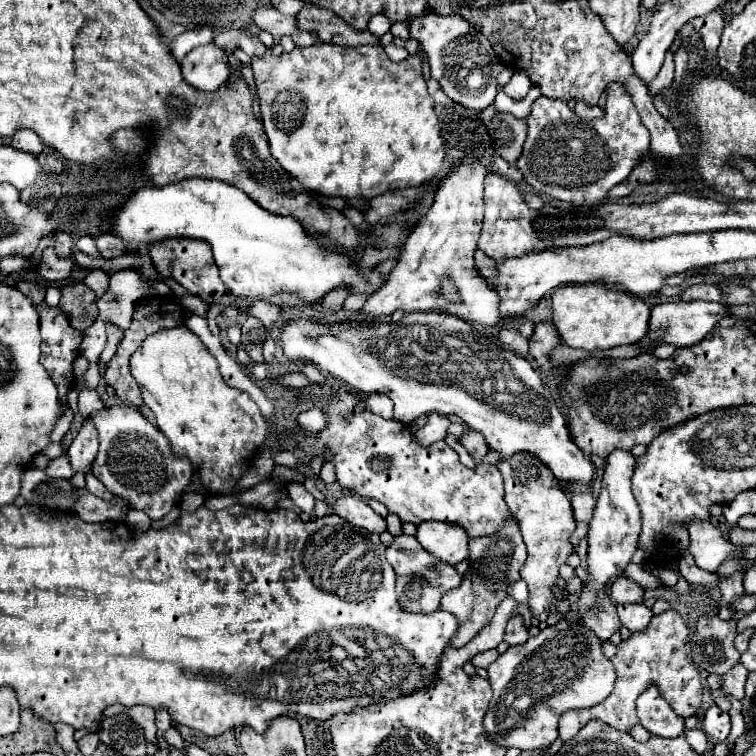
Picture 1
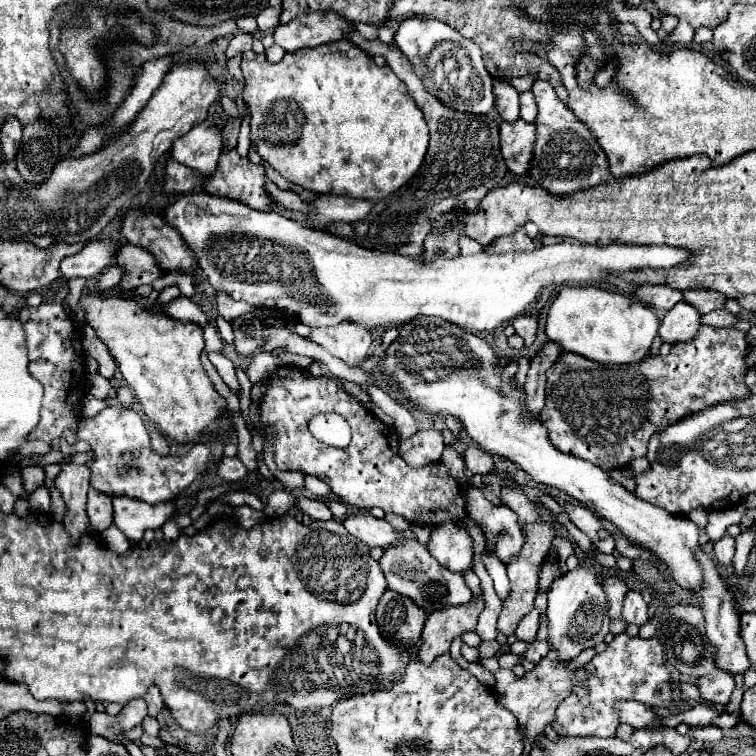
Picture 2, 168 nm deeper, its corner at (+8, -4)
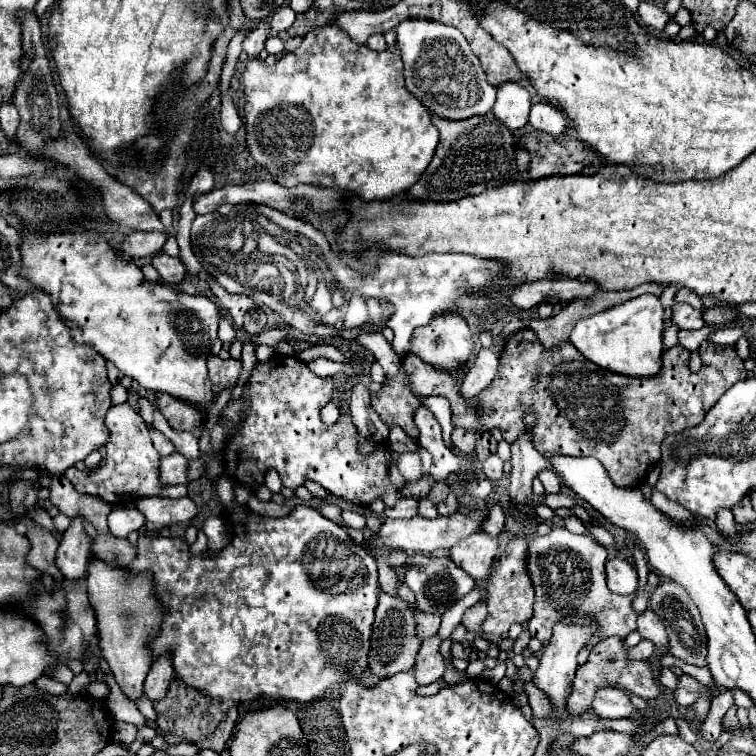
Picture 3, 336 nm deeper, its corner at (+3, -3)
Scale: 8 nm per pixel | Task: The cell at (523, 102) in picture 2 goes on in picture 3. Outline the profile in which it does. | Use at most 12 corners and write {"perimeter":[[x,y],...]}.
{"perimeter":[[546,102],[530,110],[530,126],[556,138],[566,134],[566,118]]}

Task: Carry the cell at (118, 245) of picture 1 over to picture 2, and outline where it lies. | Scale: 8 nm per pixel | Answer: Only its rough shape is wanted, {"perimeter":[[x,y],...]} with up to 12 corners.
{"perimeter":[[131,243],[115,261],[125,271],[121,293],[147,285],[159,271],[153,255]]}

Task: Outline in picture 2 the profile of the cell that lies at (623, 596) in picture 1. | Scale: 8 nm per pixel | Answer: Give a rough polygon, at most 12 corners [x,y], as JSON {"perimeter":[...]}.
{"perimeter":[[627,591],[623,619],[647,623],[647,603],[639,591]]}

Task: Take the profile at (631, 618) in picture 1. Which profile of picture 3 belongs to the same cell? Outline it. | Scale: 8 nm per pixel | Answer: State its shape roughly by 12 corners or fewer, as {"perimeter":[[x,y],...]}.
{"perimeter":[[622,558],[606,562],[608,588],[632,594],[636,568]]}

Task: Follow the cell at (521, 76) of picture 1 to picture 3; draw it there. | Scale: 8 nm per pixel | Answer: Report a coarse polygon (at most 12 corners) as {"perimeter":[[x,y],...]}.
{"perimeter":[[516,82],[498,86],[492,112],[508,130],[528,124],[532,102]]}

